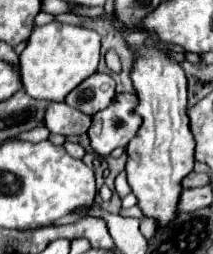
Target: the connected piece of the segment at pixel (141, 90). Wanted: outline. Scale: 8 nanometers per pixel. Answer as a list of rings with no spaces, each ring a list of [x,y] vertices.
[[[130,33],[124,39],[138,55],[132,69],[132,83],[140,99],[138,113],[144,119],[138,135],[128,145],[126,177],[144,215],[166,225],[176,217],[176,203],[182,193],[180,183],[194,167],[194,137],[186,115],[186,77],[180,65],[162,53],[166,47],[158,43],[158,37]]]

